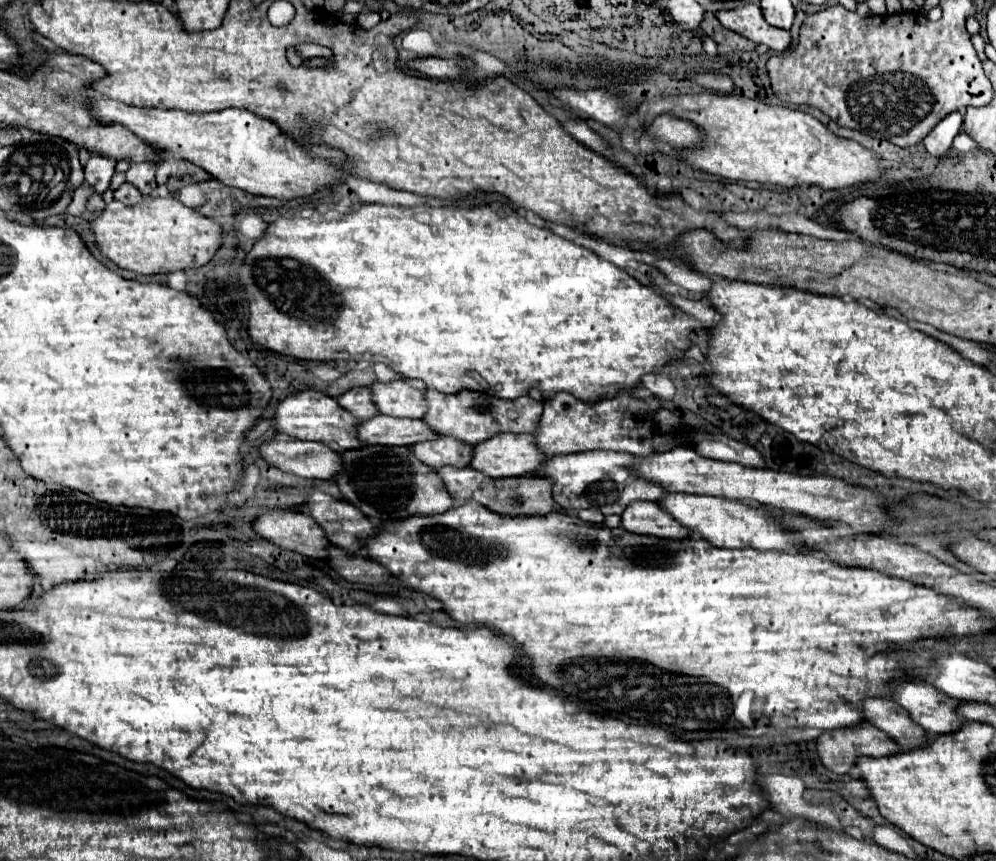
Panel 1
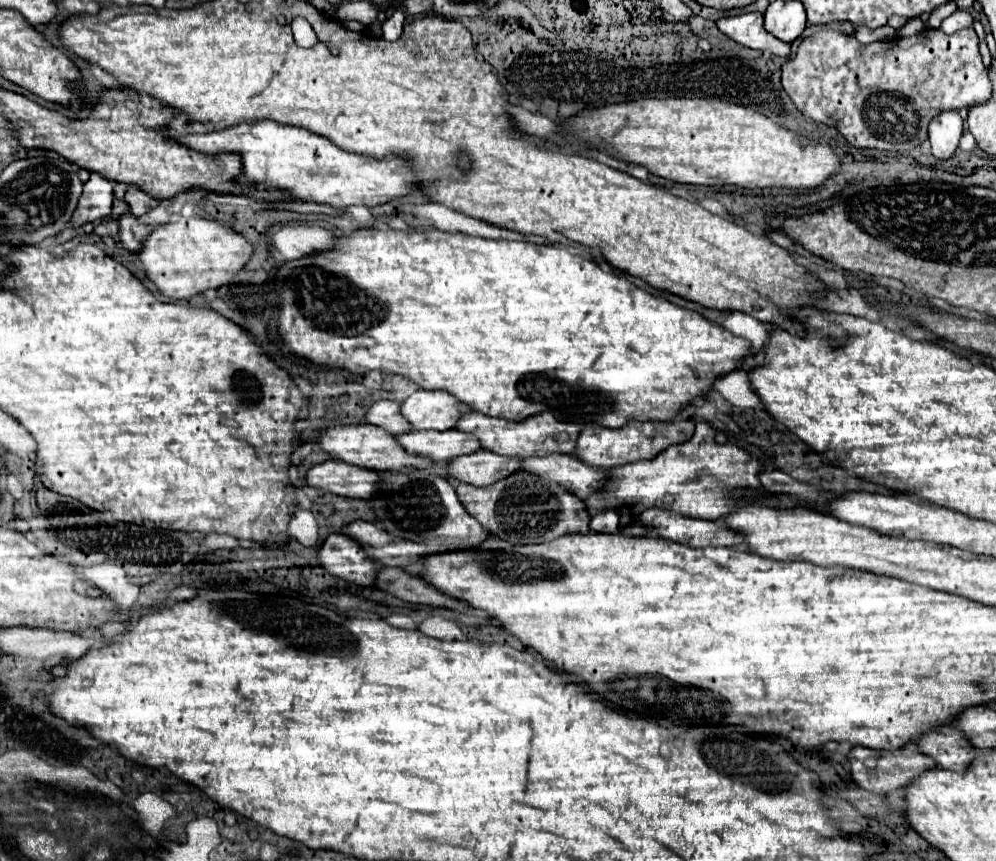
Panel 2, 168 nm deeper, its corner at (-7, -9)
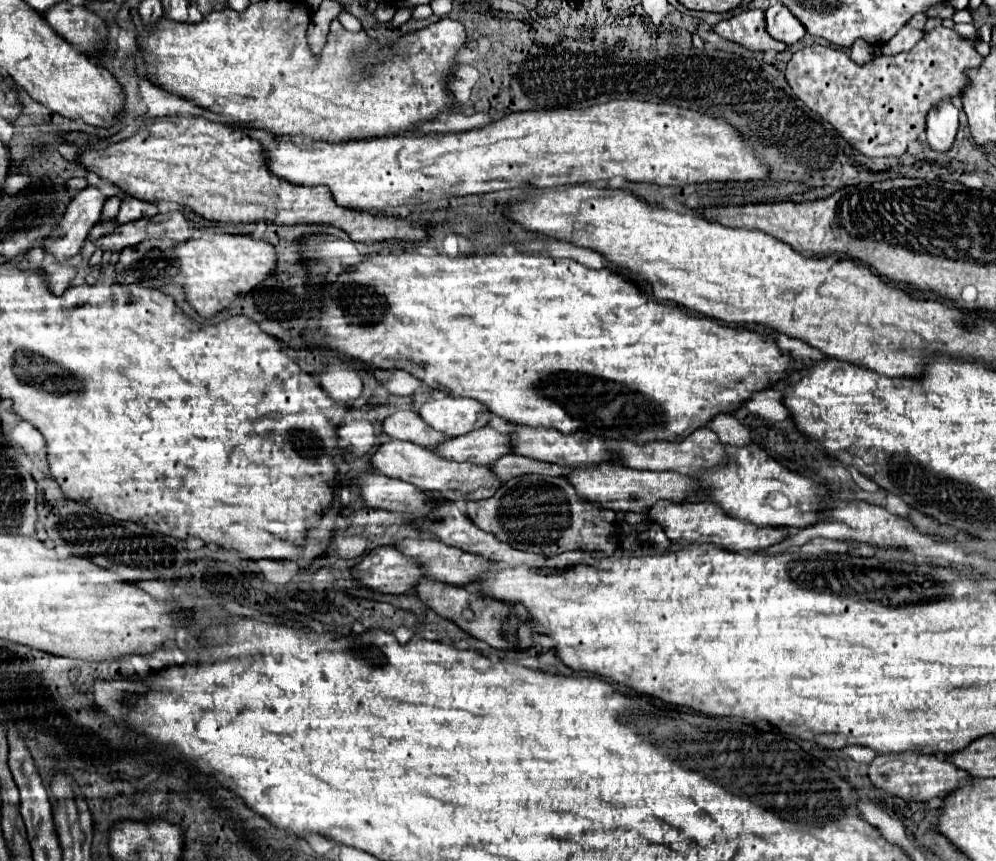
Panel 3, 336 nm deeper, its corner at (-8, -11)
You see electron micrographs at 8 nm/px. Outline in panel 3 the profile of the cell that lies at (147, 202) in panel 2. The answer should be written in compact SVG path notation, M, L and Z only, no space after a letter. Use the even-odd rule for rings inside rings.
M126 197L126 199L122 199L122 207L116 215L116 221L118 223L130 223L130 221L138 221L142 217L154 217L156 213L158 213L156 205L134 199L134 197Z

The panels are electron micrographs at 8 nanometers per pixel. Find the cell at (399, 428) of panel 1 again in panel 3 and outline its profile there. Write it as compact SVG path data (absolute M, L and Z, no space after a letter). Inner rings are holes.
M482 427L482 429L470 431L470 435L448 439L440 443L434 451L454 461L494 465L502 455L512 453L512 435L498 433L492 427Z

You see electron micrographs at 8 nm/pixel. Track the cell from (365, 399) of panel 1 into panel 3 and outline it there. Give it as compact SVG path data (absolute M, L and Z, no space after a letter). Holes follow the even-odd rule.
M398 411L396 415L388 417L384 421L384 433L394 439L410 441L426 449L434 449L438 443L444 443L446 439L450 439L440 431L426 427L426 423L422 423L422 417L416 411Z

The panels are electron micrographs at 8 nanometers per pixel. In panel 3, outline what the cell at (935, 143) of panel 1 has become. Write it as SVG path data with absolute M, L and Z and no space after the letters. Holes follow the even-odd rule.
M944 99L938 107L932 107L926 117L928 143L934 151L948 151L958 131L958 109Z

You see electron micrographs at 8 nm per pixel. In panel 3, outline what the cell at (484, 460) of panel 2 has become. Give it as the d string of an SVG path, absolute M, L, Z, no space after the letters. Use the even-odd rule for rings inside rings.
M506 455L502 457L496 465L492 465L492 471L502 479L508 481L512 477L518 475L528 475L528 473L538 473L538 475L550 475L550 477L566 477L566 471L570 471L568 467L560 467L560 465L552 465L552 463L544 463L544 461L536 461L530 457L522 457L522 455Z

